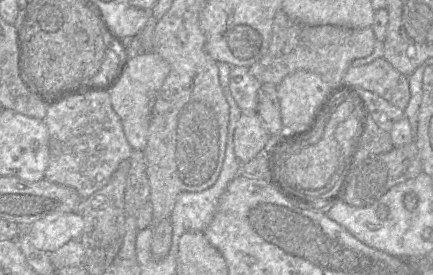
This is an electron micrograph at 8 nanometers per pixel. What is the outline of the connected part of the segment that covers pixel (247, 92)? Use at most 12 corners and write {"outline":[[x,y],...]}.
{"outline":[[232,67],[228,88],[243,114],[257,112],[259,81]]}

